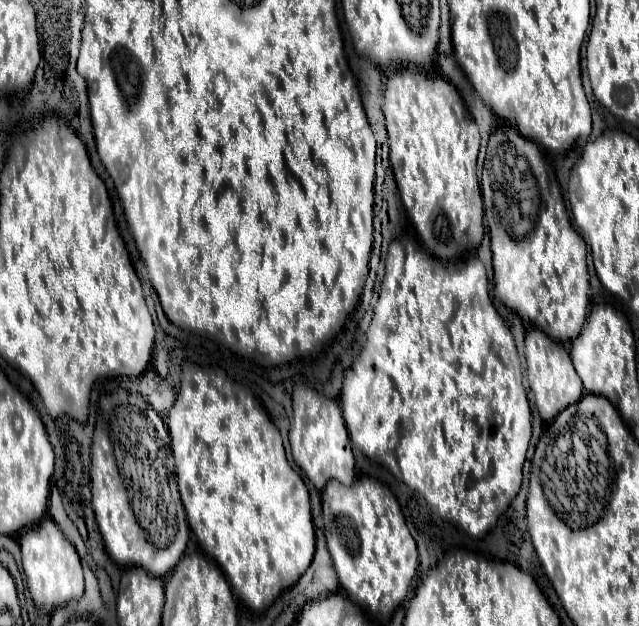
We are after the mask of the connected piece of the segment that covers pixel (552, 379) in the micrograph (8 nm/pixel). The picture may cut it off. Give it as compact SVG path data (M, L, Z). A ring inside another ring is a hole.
M532 327L526 333L526 371L530 389L536 399L536 407L544 421L552 421L552 417L556 417L556 413L560 413L564 405L570 405L572 401L578 401L584 395L582 381L572 365L568 351L538 327Z

